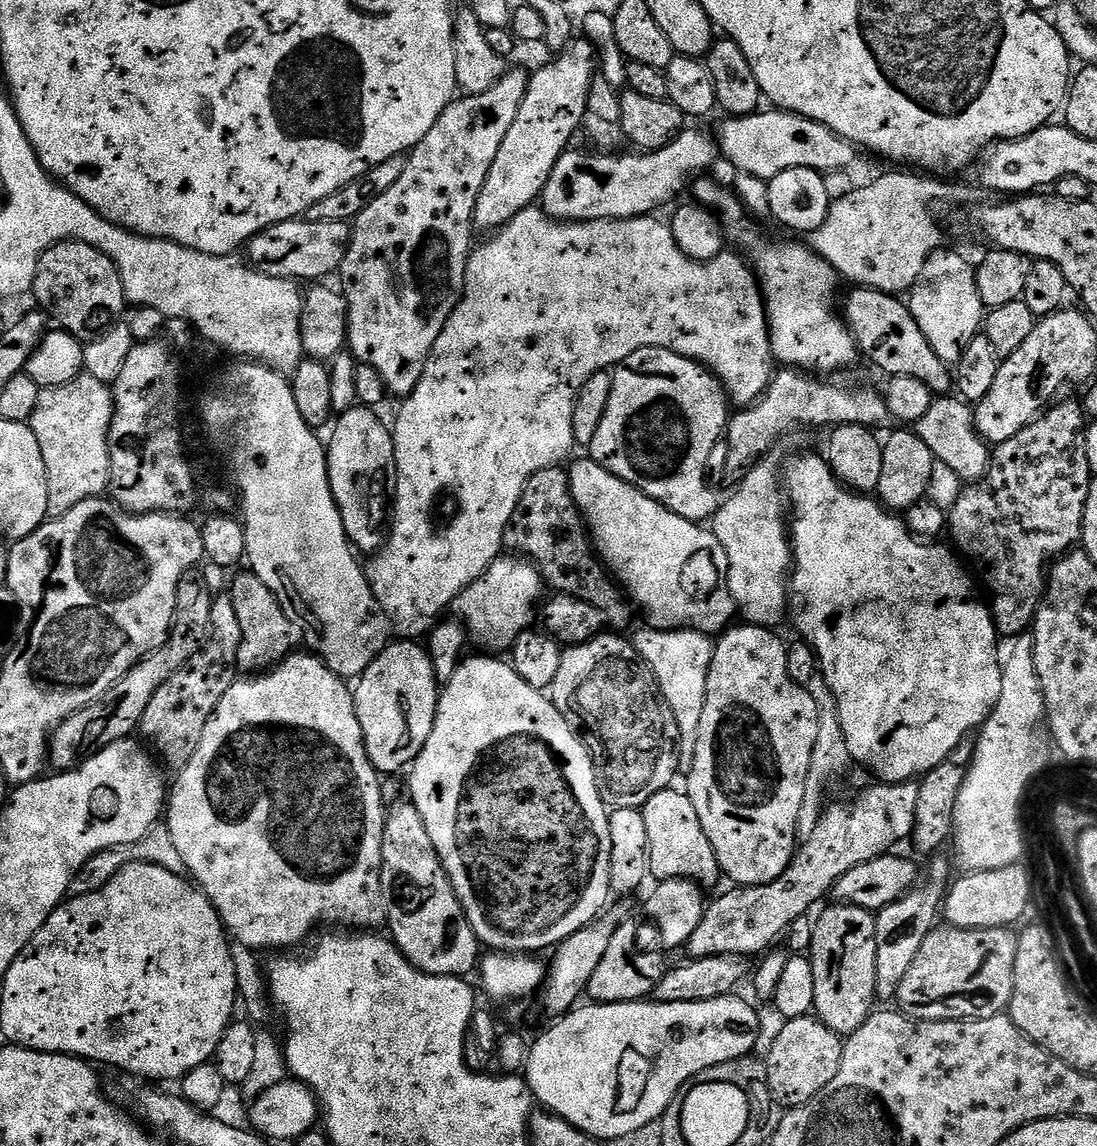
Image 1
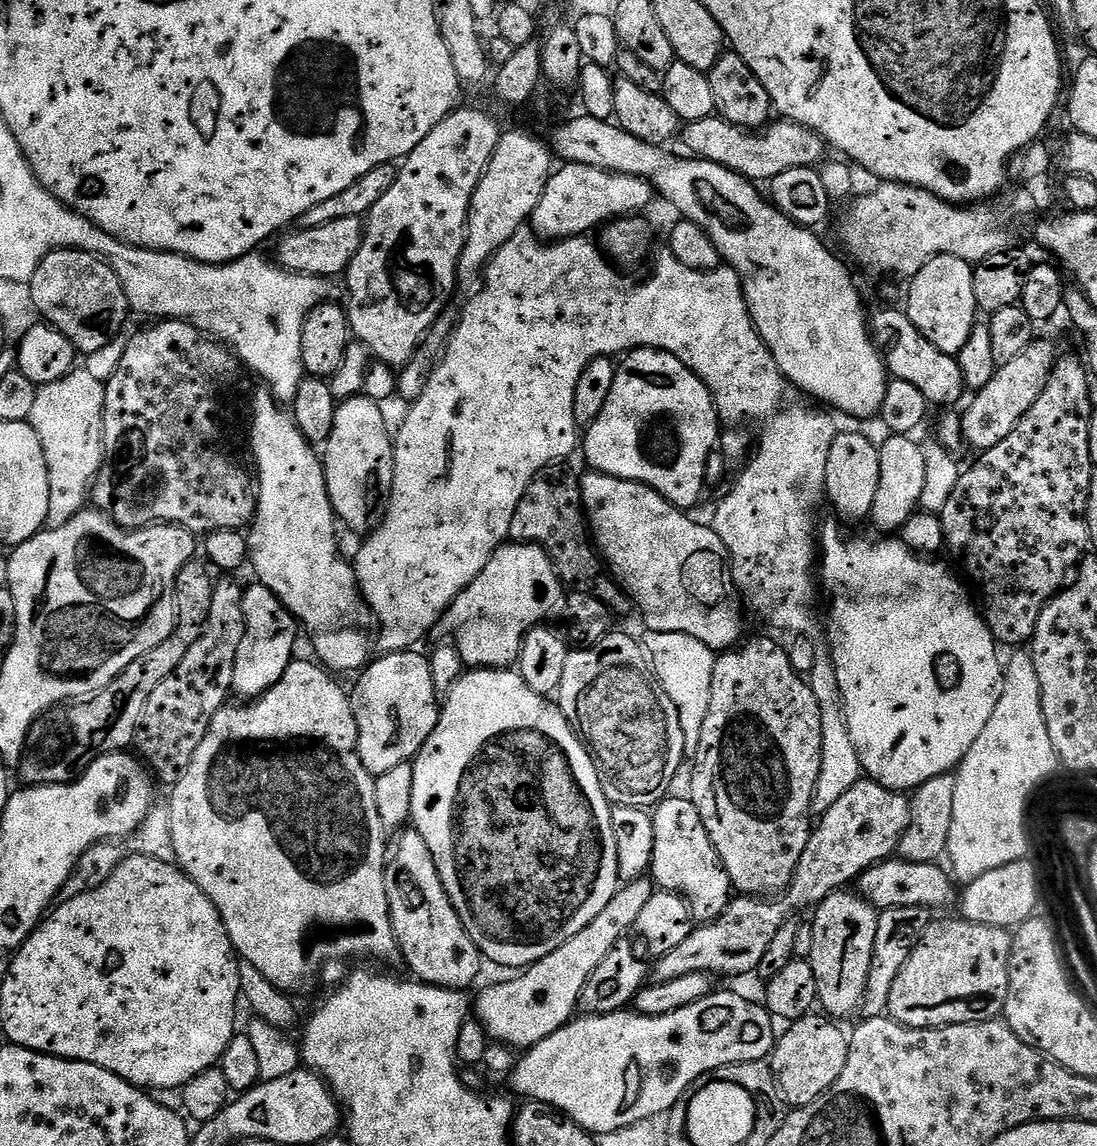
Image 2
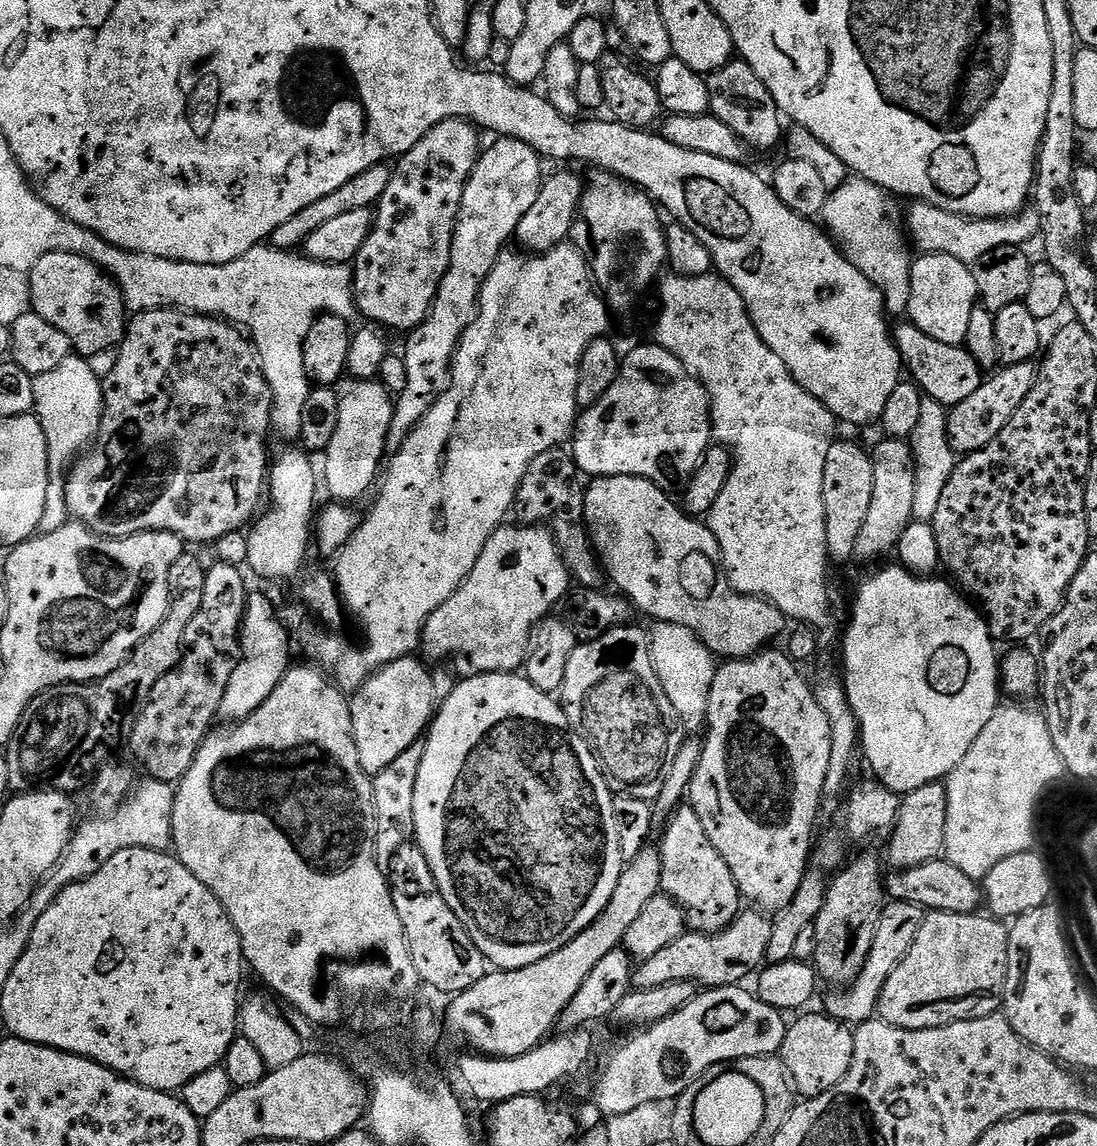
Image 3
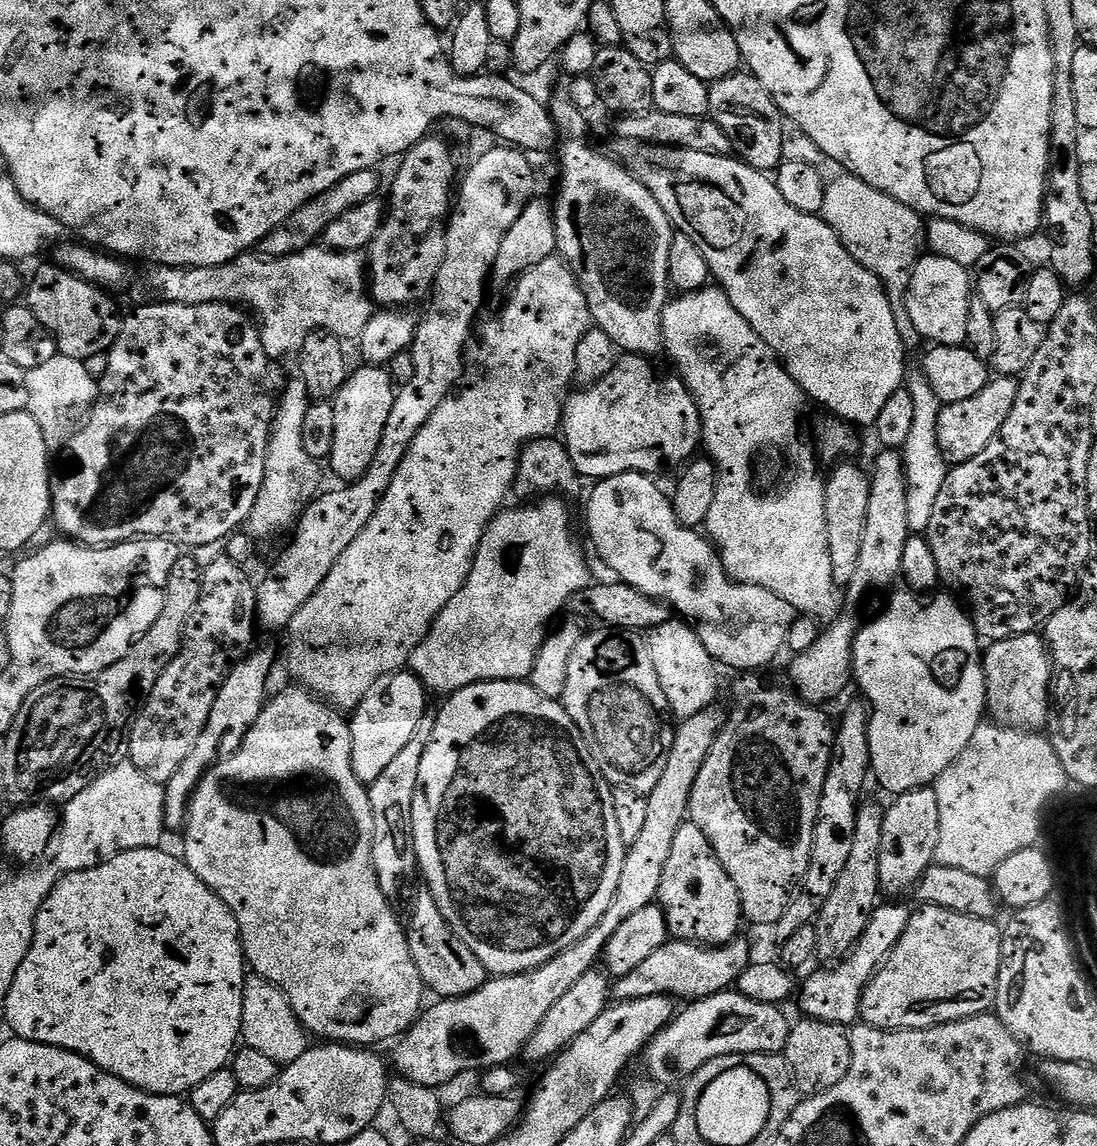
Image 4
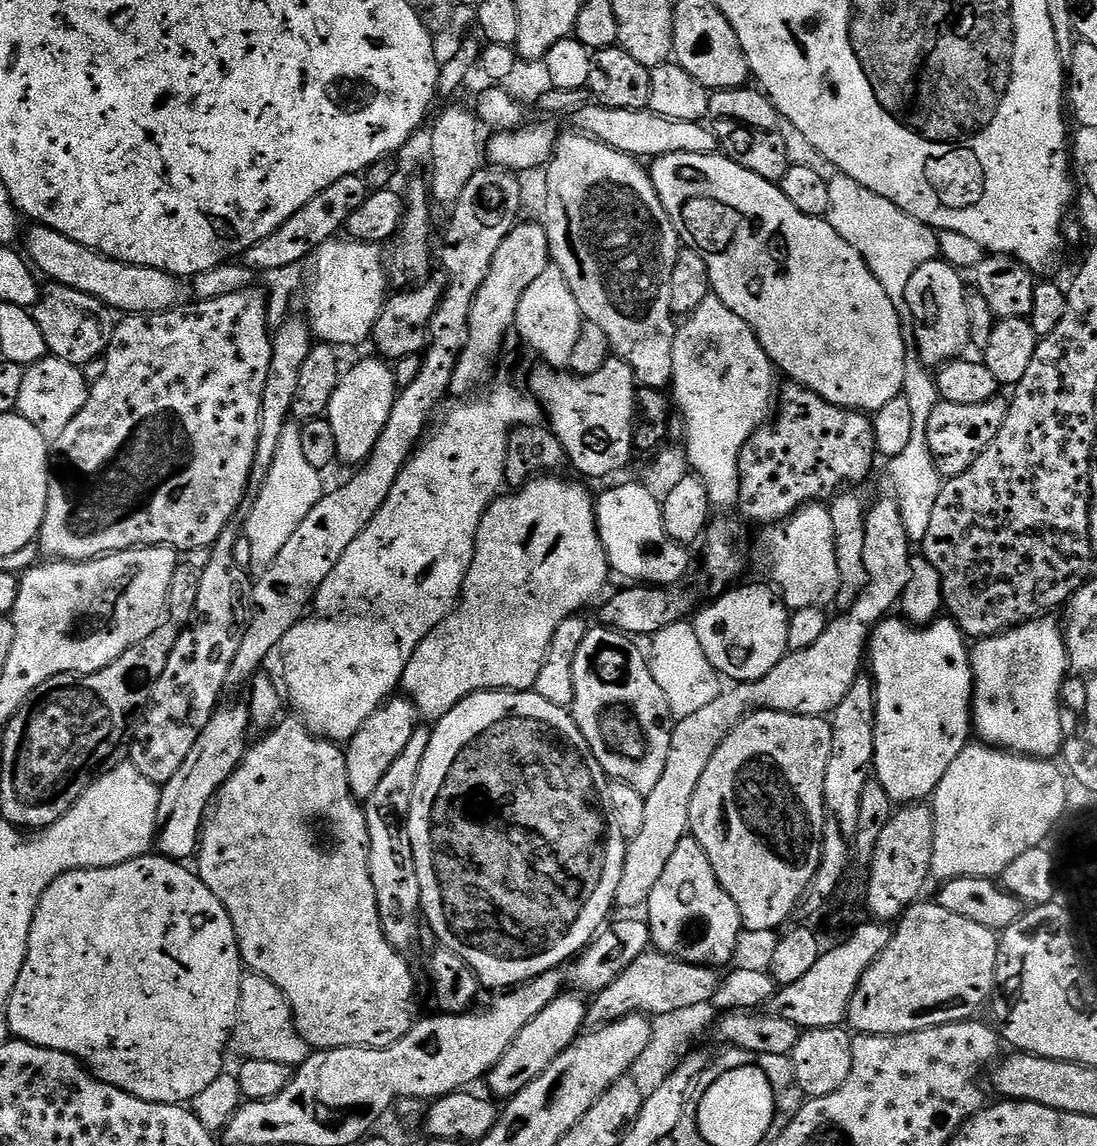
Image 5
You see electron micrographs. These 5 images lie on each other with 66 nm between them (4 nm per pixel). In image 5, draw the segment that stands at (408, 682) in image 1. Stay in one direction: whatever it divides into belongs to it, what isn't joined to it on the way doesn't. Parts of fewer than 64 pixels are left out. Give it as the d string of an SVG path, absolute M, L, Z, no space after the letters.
M407 698L389 699L381 704L380 709L372 715L365 724L360 727L358 734L354 734L352 739L347 741L346 755L348 757L348 777L352 793L357 800L367 802L374 790L378 789L378 784L389 770L391 764L410 741L418 725L418 713L416 705Z

